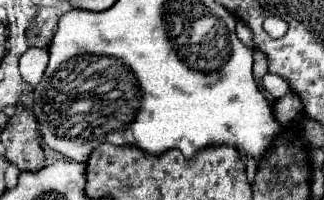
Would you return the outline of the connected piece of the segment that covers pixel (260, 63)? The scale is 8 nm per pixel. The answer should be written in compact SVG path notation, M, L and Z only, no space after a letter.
M254 50L254 78L262 78L268 72L268 62L262 52Z

